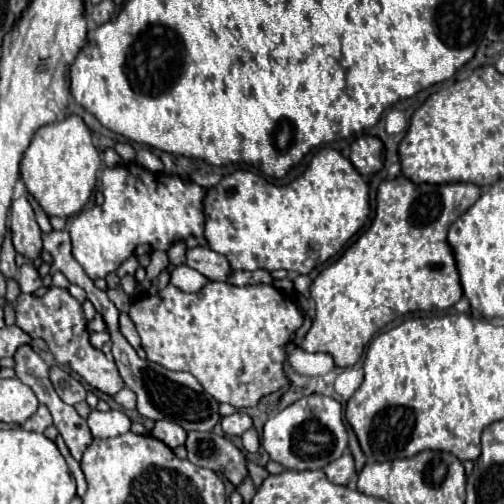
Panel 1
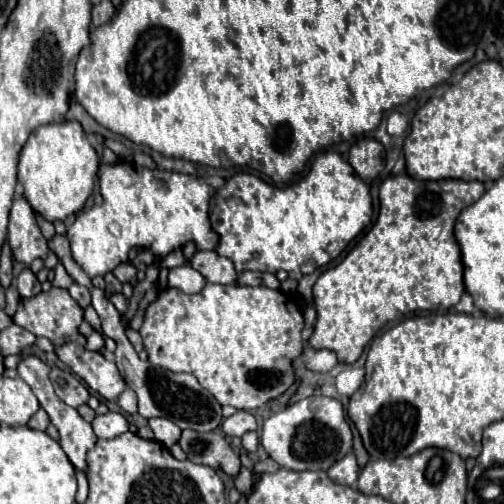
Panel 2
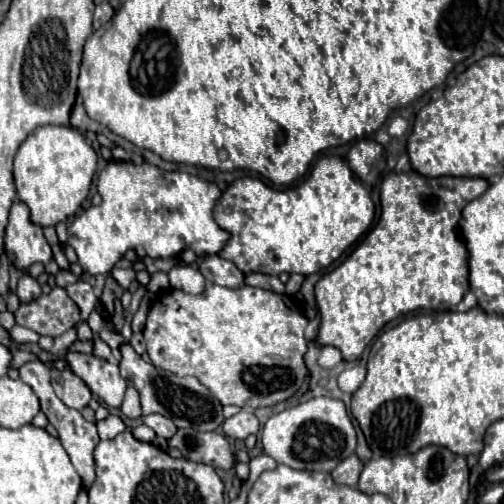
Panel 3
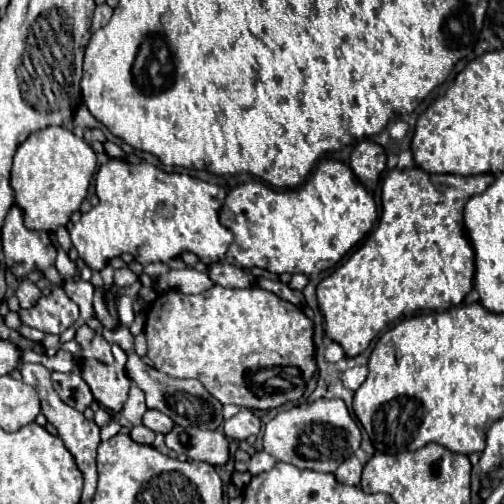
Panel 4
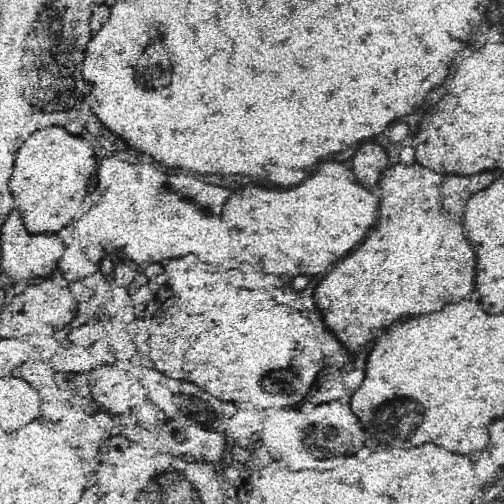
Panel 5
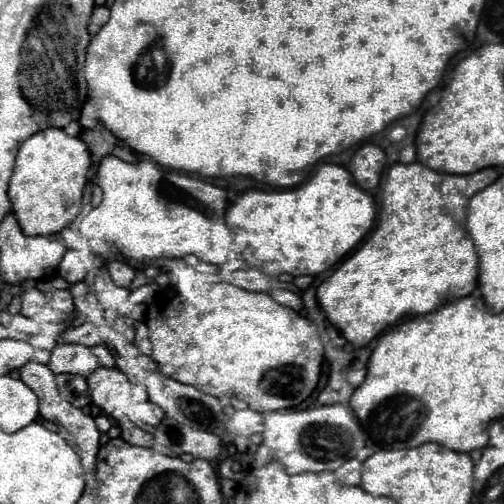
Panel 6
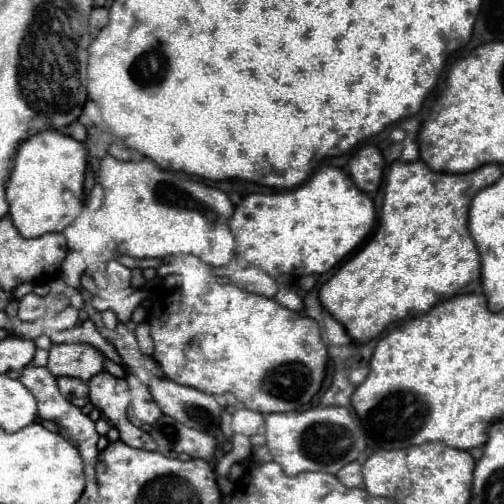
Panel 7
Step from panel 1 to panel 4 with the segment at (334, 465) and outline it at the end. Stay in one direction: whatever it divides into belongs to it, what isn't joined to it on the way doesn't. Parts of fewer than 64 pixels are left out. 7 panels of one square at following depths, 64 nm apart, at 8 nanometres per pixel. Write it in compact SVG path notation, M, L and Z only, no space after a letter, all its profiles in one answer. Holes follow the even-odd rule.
M350 456L348 460L344 460L338 470L334 472L336 480L342 482L342 484L350 484L350 486L356 486L358 480L360 480L360 474L362 474L362 466L360 462L356 460L356 456Z

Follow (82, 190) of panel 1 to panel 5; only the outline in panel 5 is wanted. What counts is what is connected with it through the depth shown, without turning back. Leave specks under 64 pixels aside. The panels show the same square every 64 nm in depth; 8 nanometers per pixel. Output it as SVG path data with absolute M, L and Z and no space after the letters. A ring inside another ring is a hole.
M60 126L38 130L20 146L10 178L10 196L26 232L58 234L72 220L80 208L92 162L88 142Z

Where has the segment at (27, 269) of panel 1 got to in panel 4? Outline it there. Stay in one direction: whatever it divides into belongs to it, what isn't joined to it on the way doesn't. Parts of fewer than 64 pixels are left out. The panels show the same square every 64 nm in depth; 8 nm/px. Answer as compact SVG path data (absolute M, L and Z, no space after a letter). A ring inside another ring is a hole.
M22 282L16 290L16 298L20 302L20 308L32 308L32 304L36 304L36 300L40 296L42 296L40 290L32 282Z

